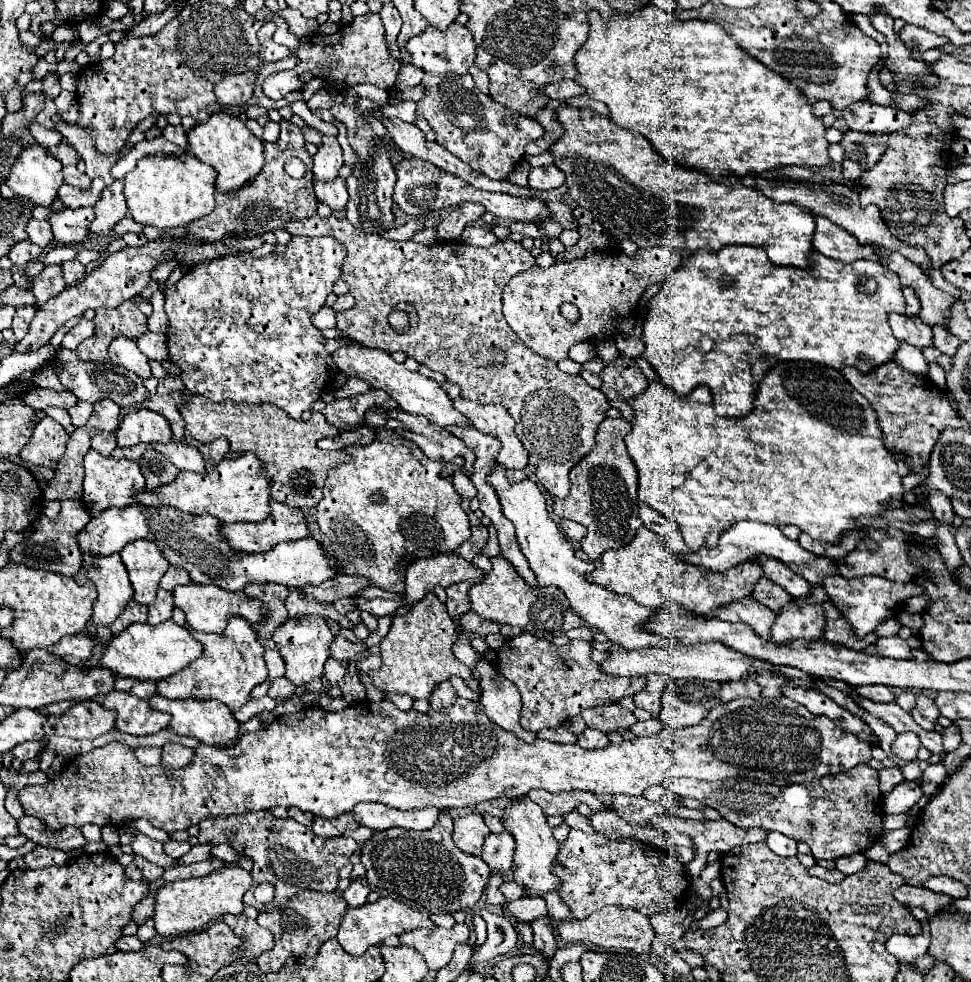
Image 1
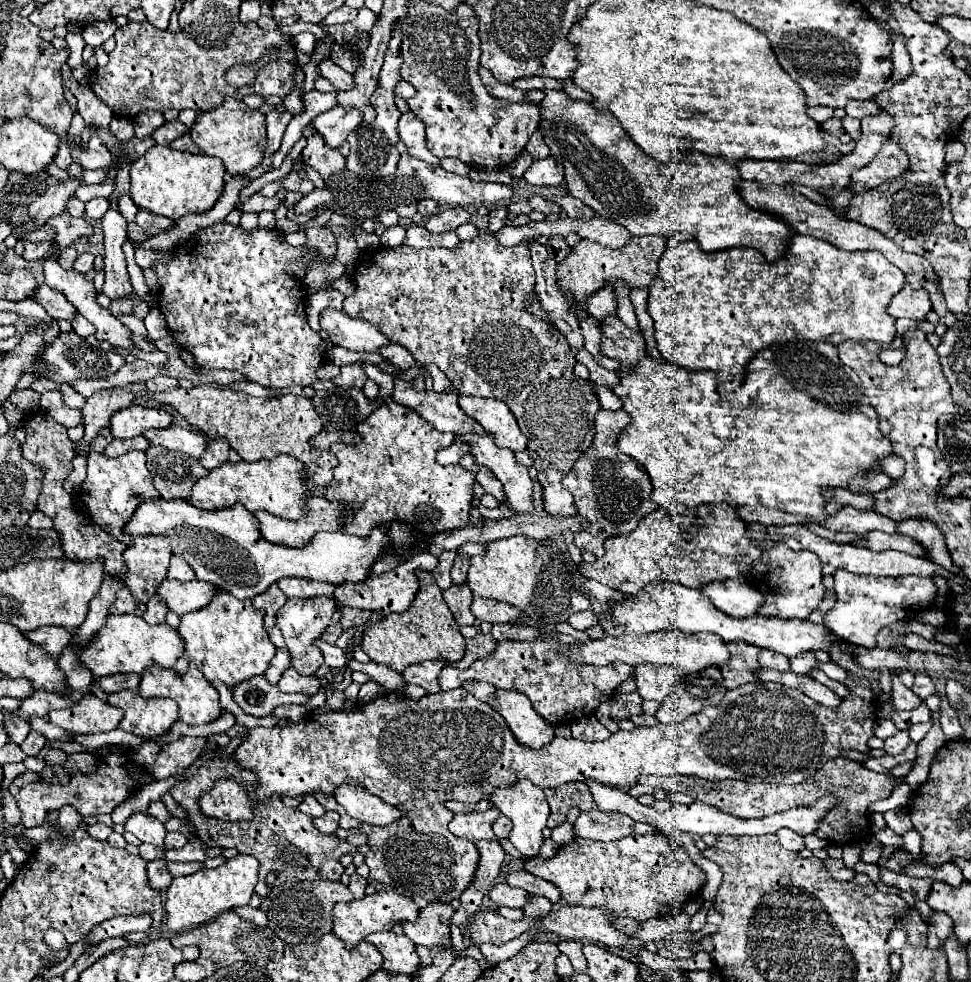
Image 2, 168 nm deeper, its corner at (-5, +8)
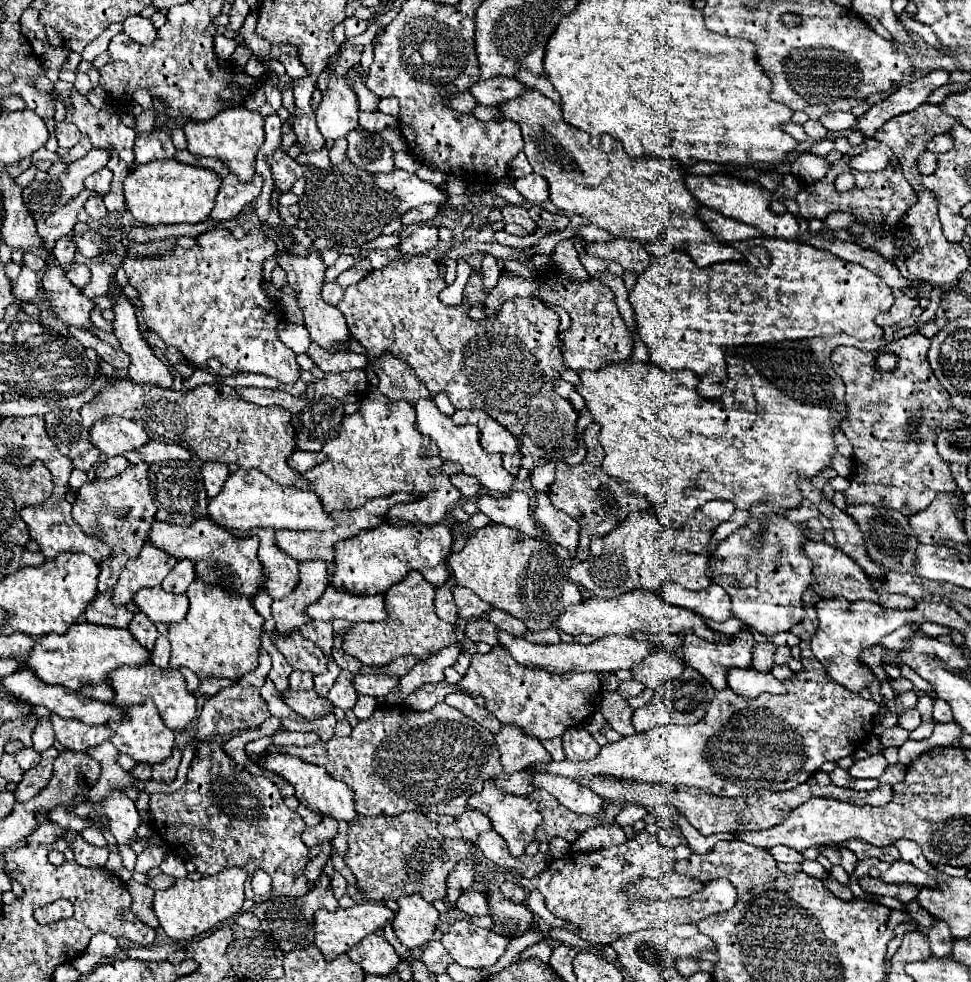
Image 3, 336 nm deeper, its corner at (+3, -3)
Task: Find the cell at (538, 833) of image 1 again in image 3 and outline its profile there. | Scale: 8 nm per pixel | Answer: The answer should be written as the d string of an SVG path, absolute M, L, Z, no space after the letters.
M485 780L485 786L479 794L475 794L471 800L469 800L469 808L475 808L475 810L481 810L485 816L489 816L491 824L493 824L493 830L505 838L507 842L507 848L513 856L521 856L525 846L529 842L533 842L535 838L535 828L539 826L539 808L535 804L535 800L531 800L529 796L517 796L517 794L507 794L503 792L495 780Z

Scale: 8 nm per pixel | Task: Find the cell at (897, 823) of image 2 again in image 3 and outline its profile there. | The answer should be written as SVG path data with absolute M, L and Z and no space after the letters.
M897 840L897 842L895 842L895 848L899 850L899 854L901 854L901 858L903 858L905 862L911 862L913 866L919 866L923 872L927 872L927 874L931 874L931 876L937 876L937 874L939 874L939 872L923 858L921 848L919 848L915 842L911 842L911 840Z

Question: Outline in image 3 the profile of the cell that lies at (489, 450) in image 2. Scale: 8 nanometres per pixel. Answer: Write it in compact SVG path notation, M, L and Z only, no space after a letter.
M415 400L413 408L417 412L415 428L419 428L419 432L431 436L431 440L437 442L437 446L441 450L441 458L445 462L459 462L463 466L465 474L479 478L481 486L485 486L485 488L489 488L493 492L509 492L511 490L515 478L503 468L501 454L489 454L489 452L485 452L481 448L481 444L479 444L479 428L453 424L453 420L449 416L439 412L439 408L435 406L433 400Z

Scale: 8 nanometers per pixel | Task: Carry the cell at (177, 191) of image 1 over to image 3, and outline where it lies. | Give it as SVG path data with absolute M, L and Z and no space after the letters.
M177 160L151 162L133 168L133 172L125 180L125 200L127 210L135 220L157 226L157 224L199 224L205 222L215 206L215 198L219 192L221 178L207 168L189 166Z

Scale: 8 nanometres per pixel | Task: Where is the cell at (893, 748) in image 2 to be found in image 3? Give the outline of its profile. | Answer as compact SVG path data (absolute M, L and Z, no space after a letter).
M875 754L863 760L855 760L853 766L849 768L849 774L853 778L879 778L885 768L887 768L887 760L881 754Z

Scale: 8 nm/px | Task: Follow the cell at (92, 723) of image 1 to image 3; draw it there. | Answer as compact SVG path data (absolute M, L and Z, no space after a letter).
M51 714L51 722L55 728L55 738L73 752L85 752L89 748L99 746L101 742L113 736L109 724L105 726L87 726L81 720L67 720Z

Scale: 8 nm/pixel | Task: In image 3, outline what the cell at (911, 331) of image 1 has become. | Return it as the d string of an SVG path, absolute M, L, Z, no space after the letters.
M895 290L895 302L891 306L889 312L879 314L877 316L877 324L879 326L891 326L891 324L899 324L903 318L911 316L911 310L919 304L917 298L909 298L907 294L903 294L901 290Z

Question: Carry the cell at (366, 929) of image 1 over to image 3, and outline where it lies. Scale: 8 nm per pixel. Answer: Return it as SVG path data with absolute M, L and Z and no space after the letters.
M365 902L365 904L355 904L351 908L339 908L337 912L327 912L327 910L319 910L313 916L313 924L315 924L315 946L321 948L323 958L329 962L333 960L337 954L341 952L349 952L357 942L361 942L365 936L377 932L379 928L383 928L385 922L393 920L395 912L389 910L385 904L381 902Z

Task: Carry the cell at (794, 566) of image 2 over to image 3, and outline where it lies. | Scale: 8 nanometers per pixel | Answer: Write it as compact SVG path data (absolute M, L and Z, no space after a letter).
M757 504L749 508L749 518L743 526L731 532L711 554L707 576L713 578L721 588L725 588L731 596L733 616L743 620L749 628L757 630L761 636L775 636L777 632L791 630L805 616L805 604L801 600L803 592L811 586L811 560L803 552L803 544L807 542L807 534L801 530L797 522L787 520L783 508L775 508L775 504Z

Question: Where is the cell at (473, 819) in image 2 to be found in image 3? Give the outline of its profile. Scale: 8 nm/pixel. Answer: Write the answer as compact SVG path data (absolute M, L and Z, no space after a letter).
M471 808L465 810L463 814L455 816L455 822L449 824L449 826L439 824L441 836L445 836L445 838L463 838L463 840L471 840L471 842L475 842L481 832L489 832L489 830L493 830L491 820L483 812L471 810Z

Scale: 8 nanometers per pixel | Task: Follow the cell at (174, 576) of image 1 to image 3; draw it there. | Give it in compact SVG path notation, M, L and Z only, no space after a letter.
M179 560L173 572L169 572L169 576L163 580L161 588L165 592L183 594L193 580L195 580L195 566L191 566L191 560Z

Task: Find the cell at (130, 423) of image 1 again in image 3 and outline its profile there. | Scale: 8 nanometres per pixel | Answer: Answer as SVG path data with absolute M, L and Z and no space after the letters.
M111 416L91 426L89 442L107 456L119 456L149 442L149 436L133 420Z

